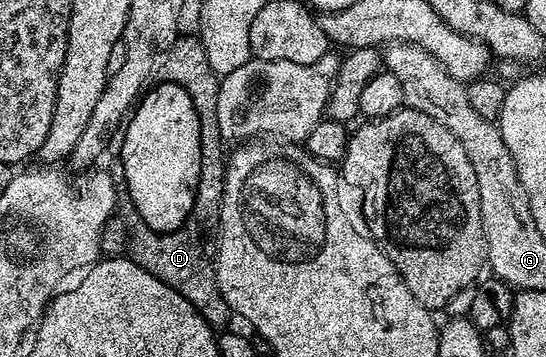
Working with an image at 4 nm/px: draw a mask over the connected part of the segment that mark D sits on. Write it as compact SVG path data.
M178 36L168 50L157 59L156 73L182 86L187 96L191 96L191 104L195 104L195 112L199 116L201 171L197 181L197 199L193 201L185 225L180 226L179 229L172 232L151 229L139 216L129 195L129 189L125 187L125 169L121 167L120 157L113 156L113 159L107 163L107 169L117 189L116 213L123 218L129 237L127 257L135 264L139 264L139 268L151 272L151 276L163 280L163 284L175 288L175 292L182 294L205 317L210 326L220 328L228 324L231 311L227 300L223 300L219 292L214 251L210 243L209 246L205 243L208 238L210 241L217 225L217 218L221 214L221 197L227 165L226 151L221 151L223 139L218 119L219 76L211 68L211 60L207 60L207 52L203 48L200 37L197 36L193 38Z

